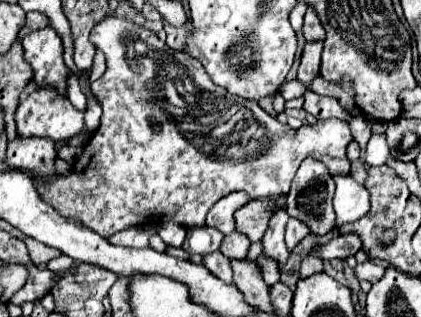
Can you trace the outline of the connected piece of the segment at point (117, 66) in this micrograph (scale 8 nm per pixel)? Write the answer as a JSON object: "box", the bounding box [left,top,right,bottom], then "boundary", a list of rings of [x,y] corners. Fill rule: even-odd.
{"box":[35,18,351,238],"boundary":[[[105,18],[103,22],[99,22],[93,32],[91,32],[91,42],[101,50],[105,52],[107,56],[107,72],[91,84],[91,92],[95,94],[95,98],[101,102],[103,106],[103,116],[101,116],[101,126],[99,130],[95,132],[95,136],[89,140],[89,144],[85,146],[81,158],[73,164],[73,172],[69,176],[55,176],[51,182],[47,184],[41,184],[35,180],[35,186],[41,194],[41,198],[51,204],[61,216],[65,218],[73,218],[77,222],[83,222],[89,230],[109,238],[113,236],[115,232],[119,230],[127,230],[131,226],[139,226],[139,224],[159,224],[159,222],[177,222],[177,224],[185,224],[187,228],[195,228],[195,226],[205,226],[205,214],[209,212],[209,208],[221,200],[225,194],[231,194],[231,192],[237,192],[237,190],[243,190],[247,192],[251,198],[267,198],[267,196],[275,196],[275,194],[287,194],[289,192],[289,186],[291,186],[291,180],[297,172],[297,166],[305,160],[305,158],[315,158],[319,162],[323,162],[329,170],[329,174],[349,174],[349,160],[347,160],[347,154],[345,154],[345,148],[347,144],[351,142],[351,132],[349,132],[349,124],[343,122],[343,120],[337,120],[337,118],[329,118],[329,120],[319,120],[317,124],[307,124],[307,126],[301,126],[299,130],[291,130],[289,126],[285,126],[279,134],[275,134],[273,142],[267,142],[267,152],[259,154],[259,156],[235,156],[235,142],[233,142],[233,96],[231,94],[225,94],[225,92],[215,92],[211,96],[211,102],[209,102],[209,74],[205,72],[205,68],[201,66],[201,62],[197,62],[195,58],[183,54],[183,52],[177,52],[177,50],[171,50],[169,46],[165,46],[165,42],[161,42],[153,32],[149,32],[145,26],[137,26],[129,20],[119,20],[119,18]]]}

